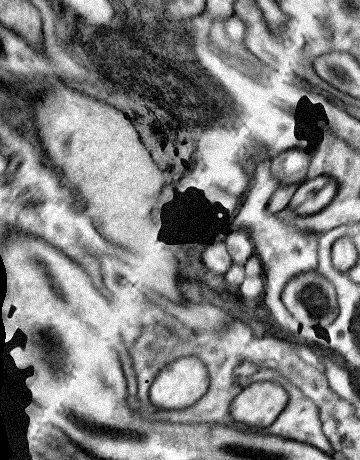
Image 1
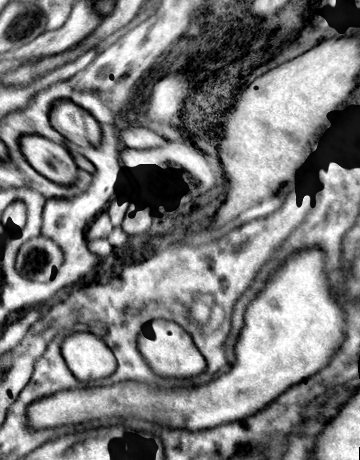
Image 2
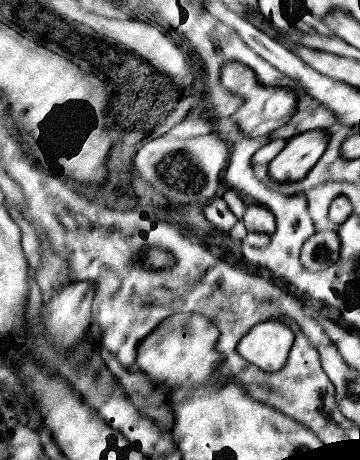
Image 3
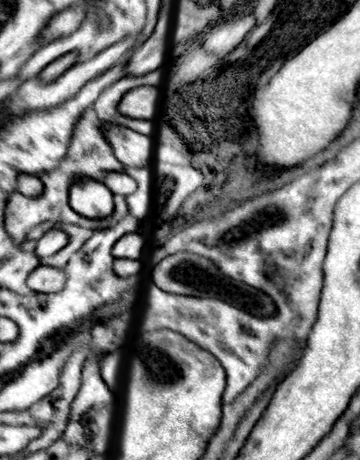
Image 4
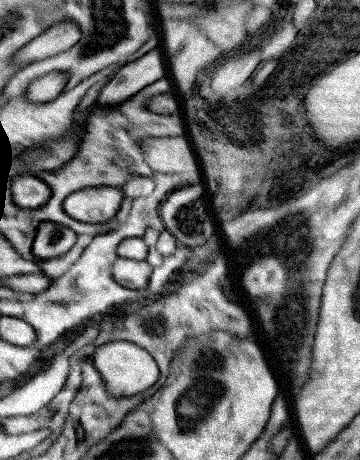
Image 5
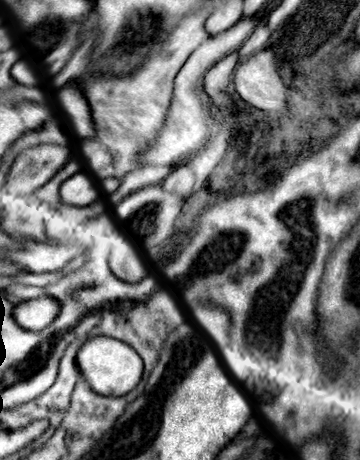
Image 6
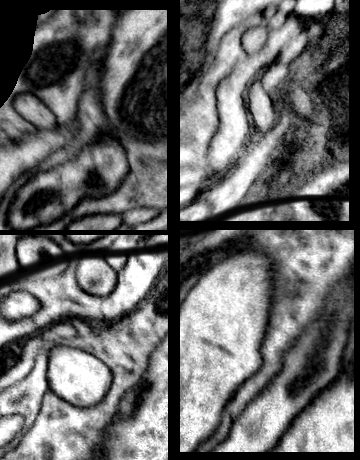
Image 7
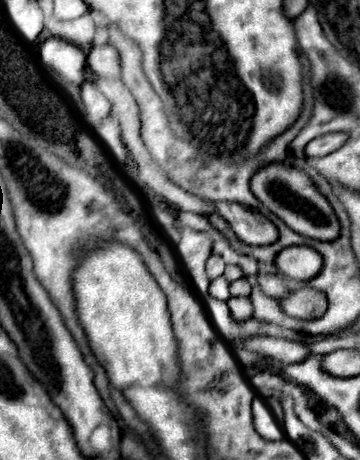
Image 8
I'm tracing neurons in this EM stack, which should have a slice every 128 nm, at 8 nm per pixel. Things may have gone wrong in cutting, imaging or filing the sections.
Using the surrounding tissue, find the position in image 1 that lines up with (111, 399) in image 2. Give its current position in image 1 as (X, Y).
(237, 442)

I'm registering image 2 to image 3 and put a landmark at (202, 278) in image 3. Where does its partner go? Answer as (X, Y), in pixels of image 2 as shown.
(147, 286)

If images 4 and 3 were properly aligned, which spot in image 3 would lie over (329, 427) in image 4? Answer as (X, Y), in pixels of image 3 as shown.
(33, 426)

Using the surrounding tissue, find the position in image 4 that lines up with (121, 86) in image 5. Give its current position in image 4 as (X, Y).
(119, 80)

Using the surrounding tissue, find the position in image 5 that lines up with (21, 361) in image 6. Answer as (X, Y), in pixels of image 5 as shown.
(23, 373)

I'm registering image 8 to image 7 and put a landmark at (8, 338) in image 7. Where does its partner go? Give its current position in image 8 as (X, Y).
(322, 391)

